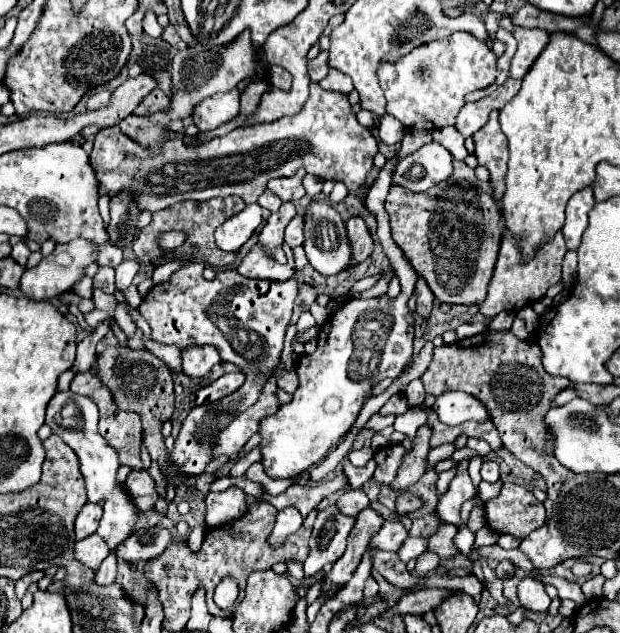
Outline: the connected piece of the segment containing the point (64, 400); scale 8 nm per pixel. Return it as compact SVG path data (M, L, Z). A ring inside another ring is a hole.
M57 391L53 395L53 399L47 405L47 419L45 423L51 427L51 431L55 435L59 435L79 457L81 463L81 473L85 477L85 485L87 485L87 497L89 501L105 501L105 513L101 517L97 535L103 537L109 545L109 549L113 551L125 537L131 535L135 521L141 517L131 501L131 497L127 495L127 491L123 489L123 485L119 485L115 481L117 469L119 469L119 455L113 447L107 445L107 441L99 435L97 431L97 405L83 395L77 395L73 391Z

